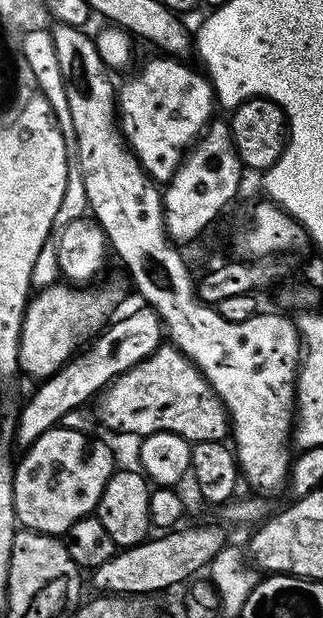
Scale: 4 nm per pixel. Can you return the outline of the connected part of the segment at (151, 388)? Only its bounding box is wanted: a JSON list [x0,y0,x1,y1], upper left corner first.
[98,351,228,445]

